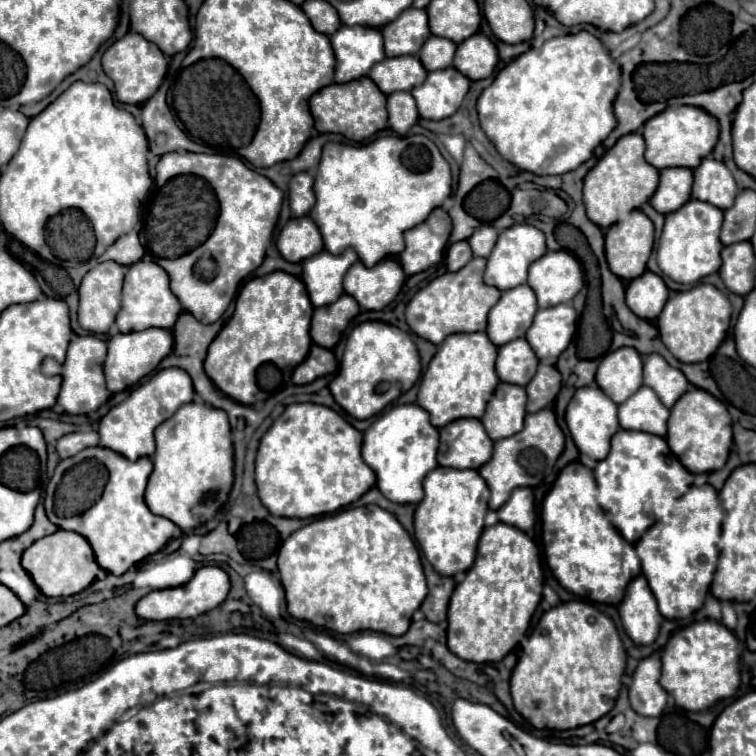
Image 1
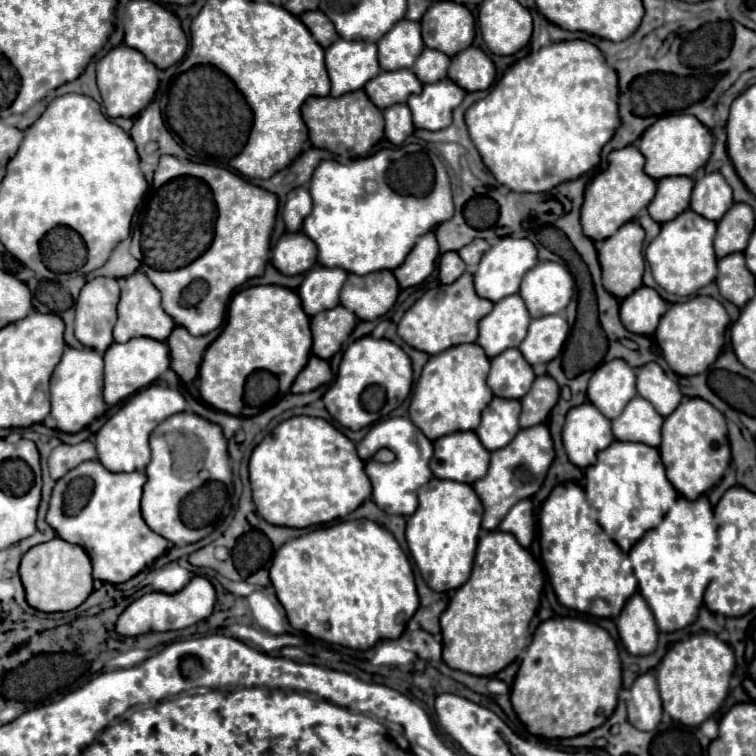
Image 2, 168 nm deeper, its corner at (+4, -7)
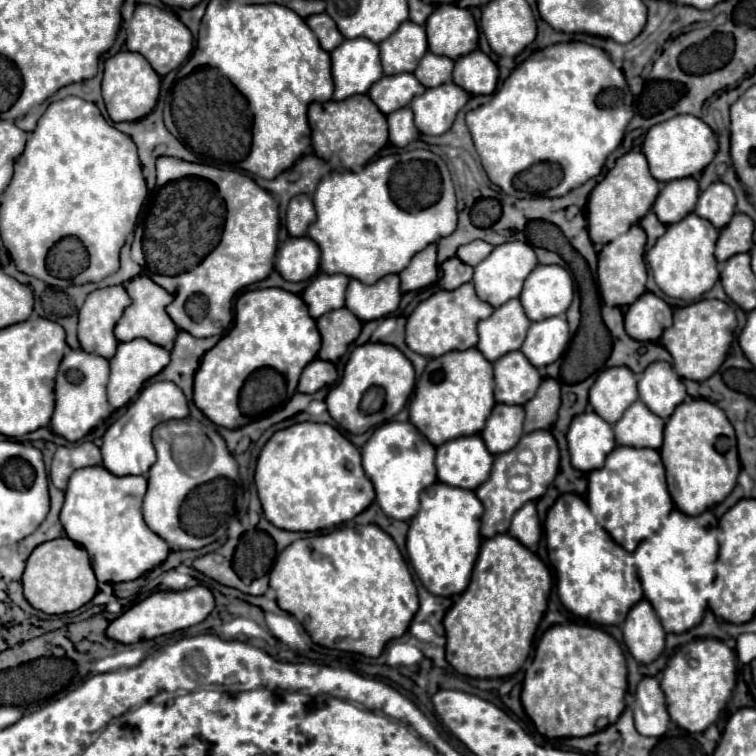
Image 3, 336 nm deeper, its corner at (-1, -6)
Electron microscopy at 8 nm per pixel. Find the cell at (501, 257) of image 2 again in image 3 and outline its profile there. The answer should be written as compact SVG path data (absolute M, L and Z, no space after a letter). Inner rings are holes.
M510 241L504 245L498 245L492 249L492 253L474 267L474 287L476 287L476 295L490 303L492 307L500 307L502 303L506 303L508 299L514 299L520 295L522 291L522 283L524 279L530 275L530 271L538 265L536 261L536 253L528 243L522 241Z

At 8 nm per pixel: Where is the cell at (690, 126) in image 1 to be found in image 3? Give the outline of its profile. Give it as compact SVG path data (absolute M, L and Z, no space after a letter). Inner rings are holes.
M676 115L674 119L654 125L646 133L646 139L642 143L642 153L648 159L650 173L656 181L662 181L662 183L698 175L714 159L716 151L718 151L716 135L702 119L694 115Z

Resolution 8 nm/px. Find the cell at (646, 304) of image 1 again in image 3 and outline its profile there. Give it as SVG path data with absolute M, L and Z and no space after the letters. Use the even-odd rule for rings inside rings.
M646 293L626 309L624 325L626 333L636 341L658 341L672 327L672 309L654 293Z

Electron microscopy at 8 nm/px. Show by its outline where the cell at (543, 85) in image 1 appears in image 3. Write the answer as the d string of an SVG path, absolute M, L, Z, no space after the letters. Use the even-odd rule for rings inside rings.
M572 41L532 53L510 73L486 105L466 113L466 125L490 181L506 195L518 197L522 193L512 185L516 173L532 163L556 161L564 169L564 179L558 185L558 197L562 197L596 177L634 117L632 101L616 109L596 105L596 95L606 87L628 91L624 73L600 47Z

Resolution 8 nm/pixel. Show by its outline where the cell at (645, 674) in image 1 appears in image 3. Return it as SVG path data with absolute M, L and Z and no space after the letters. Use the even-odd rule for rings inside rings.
M644 677L636 691L634 725L640 735L662 737L668 729L670 717L666 711L664 695L656 677Z

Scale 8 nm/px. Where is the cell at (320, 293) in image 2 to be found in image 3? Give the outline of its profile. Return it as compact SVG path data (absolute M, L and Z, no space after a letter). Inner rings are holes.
M318 273L314 279L310 279L308 287L302 293L302 299L310 315L318 319L326 311L344 307L344 293L348 281L350 279L346 275L326 275L326 273Z

